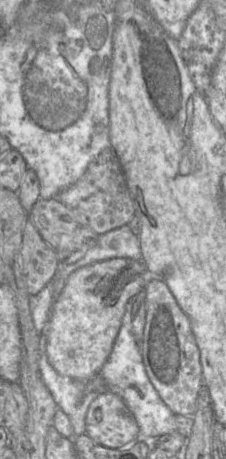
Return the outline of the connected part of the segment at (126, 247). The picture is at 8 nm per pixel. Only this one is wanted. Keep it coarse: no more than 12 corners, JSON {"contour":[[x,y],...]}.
{"contour":[[128,224],[100,234],[78,261],[59,265],[53,300],[72,272],[111,258],[142,259]]}

